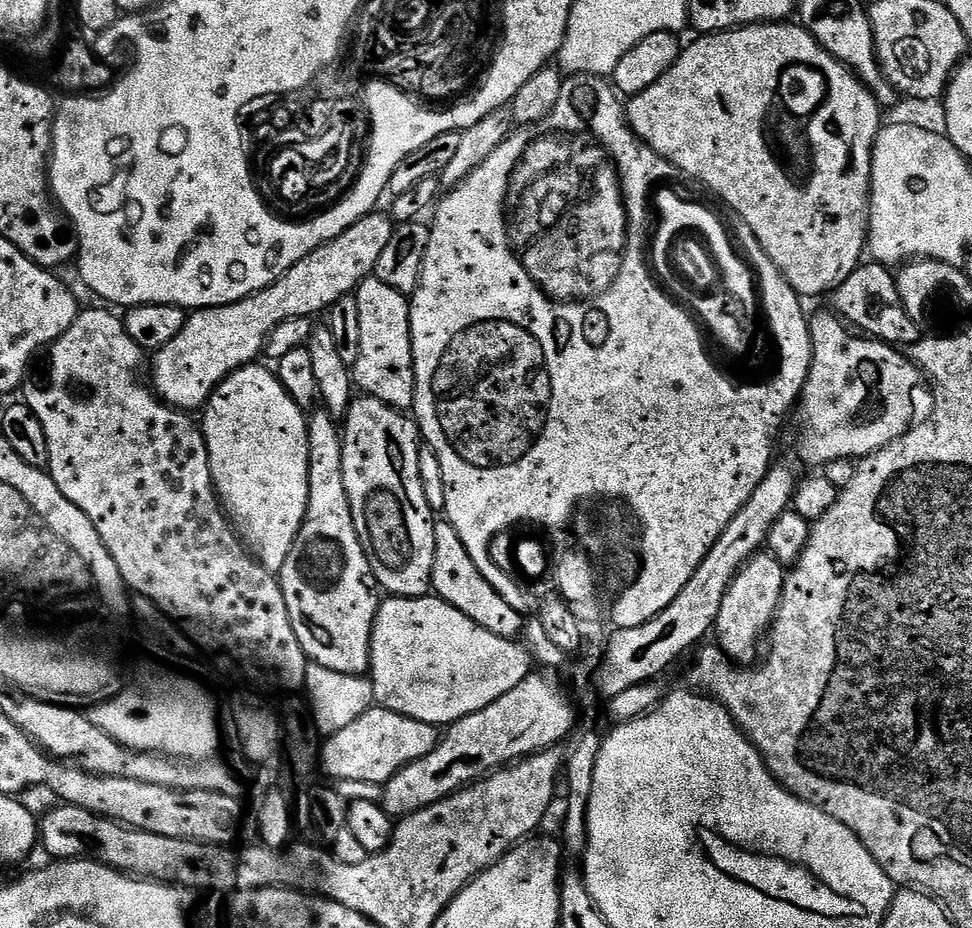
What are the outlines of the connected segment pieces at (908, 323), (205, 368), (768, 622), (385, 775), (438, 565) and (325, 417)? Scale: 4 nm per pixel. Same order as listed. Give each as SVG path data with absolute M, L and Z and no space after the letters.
M879 262L861 263L860 267L854 270L854 274L846 278L846 282L836 285L830 299L831 311L841 321L847 322L853 329L869 337L883 340L885 344L911 346L922 339L921 325L914 318L910 318L910 314L906 314L906 306L902 306L902 298L898 294L896 278L891 267Z
M380 210L371 212L366 218L362 218L354 226L350 226L350 230L346 230L338 238L326 242L321 248L314 250L306 258L302 258L294 267L286 270L286 274L282 274L282 278L278 278L260 292L242 298L233 304L195 309L182 326L182 330L178 330L178 334L170 342L166 342L166 346L155 349L153 356L156 357L153 360L151 357L150 368L152 364L152 376L156 379L154 388L160 398L171 407L181 410L203 409L212 397L212 391L228 375L234 370L253 363L259 357L256 355L259 352L261 355L265 351L268 336L274 330L274 326L278 326L278 322L295 316L319 317L319 312L320 315L327 313L328 309L337 304L344 296L353 295L356 287L375 273L378 257L381 256L386 242L390 242L394 220L391 215L383 216L382 212Z
M771 554L753 556L736 576L730 590L726 592L726 598L722 600L722 610L718 614L714 629L714 636L720 639L717 640L718 647L729 660L748 666L757 659L756 643L763 636L765 639L766 633L773 627L776 613L780 609L785 579L785 565L780 563L777 556Z
M373 706L368 712L354 718L350 726L327 737L318 760L320 764L324 763L324 772L332 779L329 781L353 780L356 784L383 786L410 762L426 758L426 754L430 754L430 750L434 750L441 739L435 724L403 716L383 706Z
M447 518L436 520L432 592L486 630L490 630L490 634L498 634L498 638L516 640L519 632L521 635L525 631L526 616L523 616L525 613L510 606L510 602L506 602L506 598L502 598L502 594L498 594L498 590L494 590L490 582L486 582L478 566L474 566L474 558L470 558L466 546L462 546L458 530L454 530L454 526Z
M320 406L317 407L316 413L308 416L308 445L310 446L310 498L308 499L308 509L306 510L306 518L302 524L302 530L298 534L298 538L294 542L294 546L290 550L290 554L286 558L286 562L280 567L278 579L284 597L286 598L286 606L290 610L290 618L294 630L298 634L298 638L302 642L302 646L306 650L309 661L326 666L330 670L338 670L346 674L354 674L355 676L365 675L369 671L372 662L372 631L375 626L375 618L379 612L380 603L382 601L382 592L376 583L376 572L372 568L370 553L360 535L354 526L354 514L350 510L350 498L346 494L346 478L342 474L342 428L338 423L337 417L328 413L328 409Z

